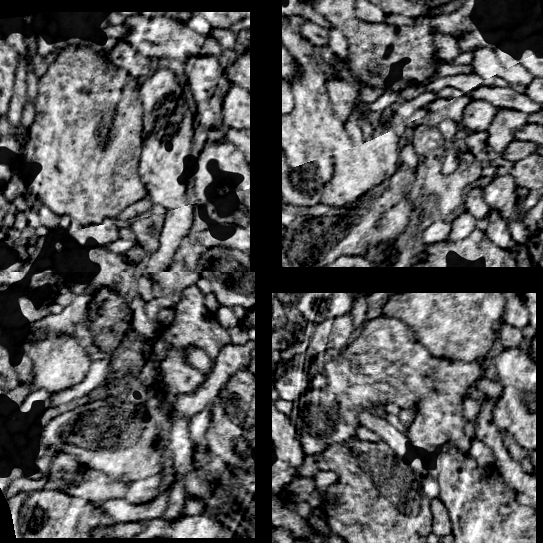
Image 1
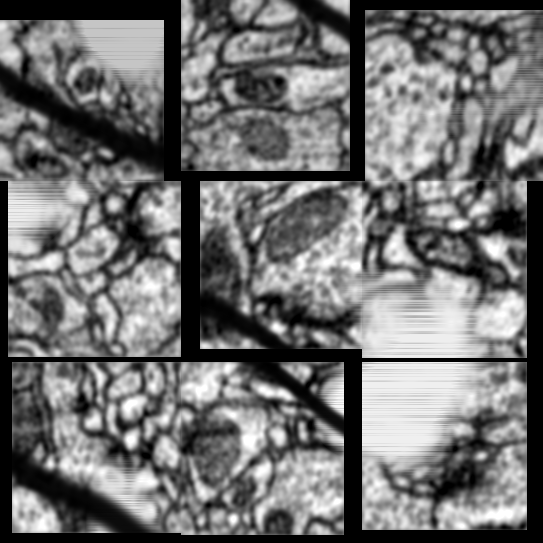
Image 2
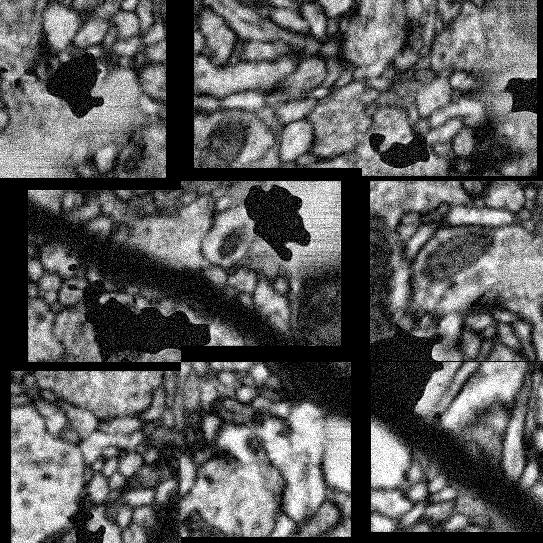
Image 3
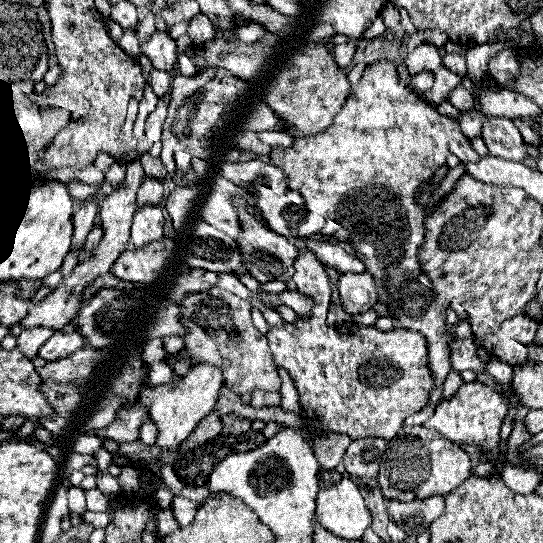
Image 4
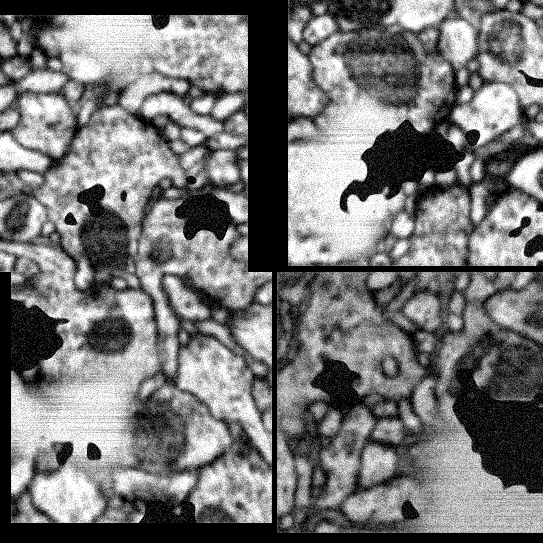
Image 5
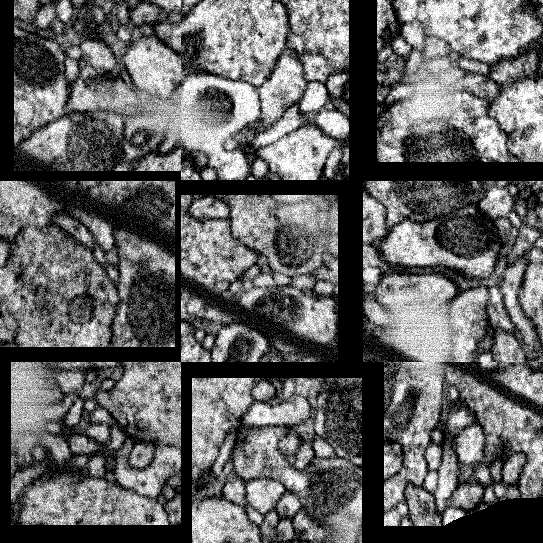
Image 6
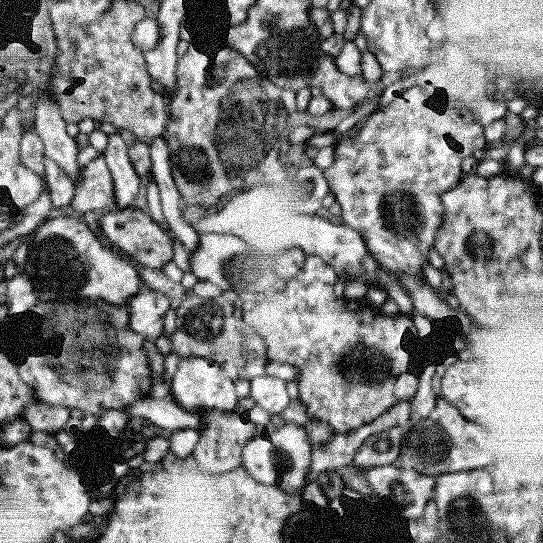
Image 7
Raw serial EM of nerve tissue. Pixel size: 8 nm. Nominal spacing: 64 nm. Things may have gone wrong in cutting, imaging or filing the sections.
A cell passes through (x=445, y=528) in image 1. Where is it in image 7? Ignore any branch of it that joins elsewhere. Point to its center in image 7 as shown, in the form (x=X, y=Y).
(x=539, y=156)

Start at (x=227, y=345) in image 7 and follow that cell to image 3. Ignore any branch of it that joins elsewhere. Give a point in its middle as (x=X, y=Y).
(x=215, y=337)

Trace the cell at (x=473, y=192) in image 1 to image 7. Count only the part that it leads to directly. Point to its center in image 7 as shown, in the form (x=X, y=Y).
(x=318, y=105)

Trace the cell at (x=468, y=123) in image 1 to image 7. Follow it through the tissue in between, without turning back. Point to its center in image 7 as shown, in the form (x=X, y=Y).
(x=146, y=37)

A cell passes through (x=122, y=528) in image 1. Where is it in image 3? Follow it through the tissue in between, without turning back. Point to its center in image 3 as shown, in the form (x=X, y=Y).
(x=514, y=460)

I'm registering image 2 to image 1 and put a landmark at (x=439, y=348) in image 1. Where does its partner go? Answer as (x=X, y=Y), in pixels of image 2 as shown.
(x=176, y=336)

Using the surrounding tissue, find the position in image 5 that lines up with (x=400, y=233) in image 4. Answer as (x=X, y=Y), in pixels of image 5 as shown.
(x=122, y=250)

